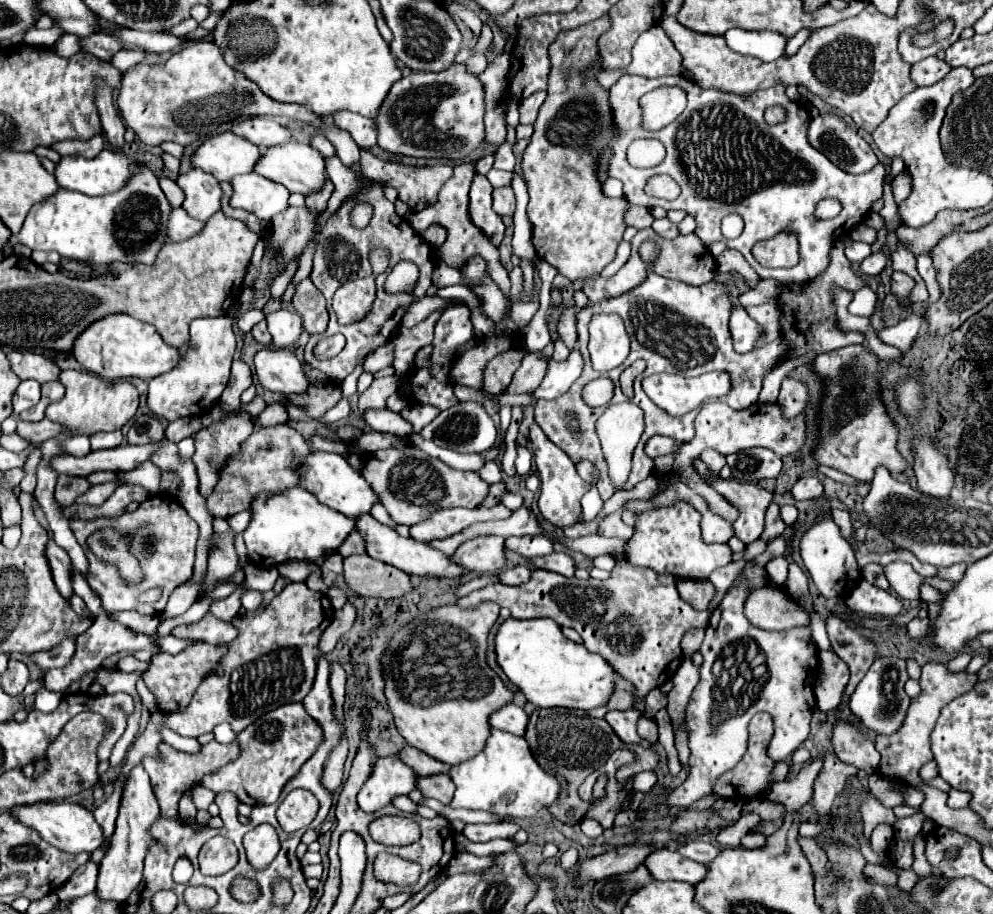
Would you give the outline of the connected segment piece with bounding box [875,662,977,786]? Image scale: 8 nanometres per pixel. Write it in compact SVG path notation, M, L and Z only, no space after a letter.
M929 662L923 666L923 674L919 680L923 692L911 700L907 718L903 722L903 726L893 734L893 736L877 736L877 752L881 754L881 764L879 764L879 774L883 778L891 778L891 780L903 780L909 786L919 786L921 778L919 778L919 768L933 760L931 748L929 748L929 734L939 718L939 710L949 704L955 696L971 690L977 684L977 676L975 674L965 674L965 672L957 672L957 674L949 674L947 668L943 664L937 662Z

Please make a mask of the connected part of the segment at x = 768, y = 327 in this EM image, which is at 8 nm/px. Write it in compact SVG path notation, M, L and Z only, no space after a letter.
M767 302L767 304L761 304L761 306L751 306L751 308L747 308L747 314L763 328L763 332L767 332L767 336L763 336L763 340L759 340L759 344L755 344L753 350L757 350L763 344L779 338L779 316L781 316L781 312L779 312L775 302Z

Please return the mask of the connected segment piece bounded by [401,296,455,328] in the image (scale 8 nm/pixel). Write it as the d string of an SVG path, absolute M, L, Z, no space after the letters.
M425 296L418 302L414 303L401 321L401 325L411 328L423 321L431 312L446 309L455 299L452 298L439 298L437 296Z

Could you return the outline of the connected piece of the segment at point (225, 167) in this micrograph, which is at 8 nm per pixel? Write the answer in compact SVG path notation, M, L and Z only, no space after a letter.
M215 134L201 142L191 156L191 166L213 174L221 182L229 182L237 174L249 174L261 156L261 150L231 134Z

